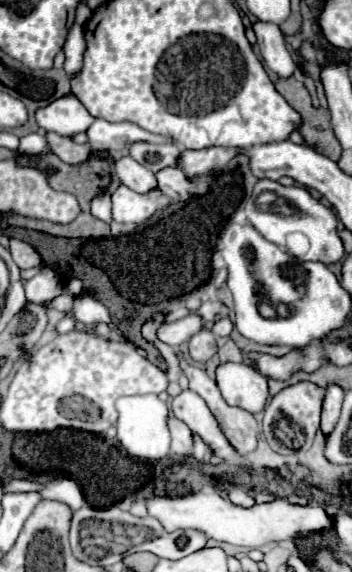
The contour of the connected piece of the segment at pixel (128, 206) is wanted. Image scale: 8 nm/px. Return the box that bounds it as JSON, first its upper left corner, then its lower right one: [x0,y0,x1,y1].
[112,184,162,224]

